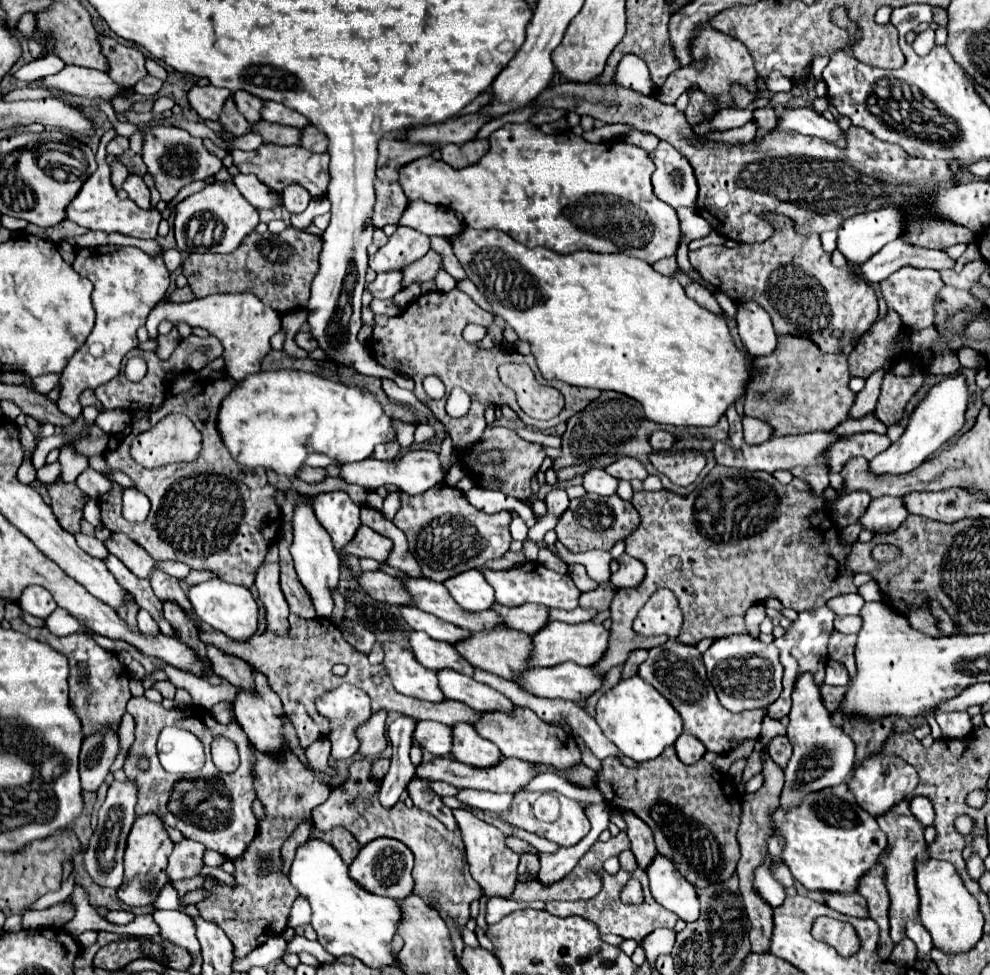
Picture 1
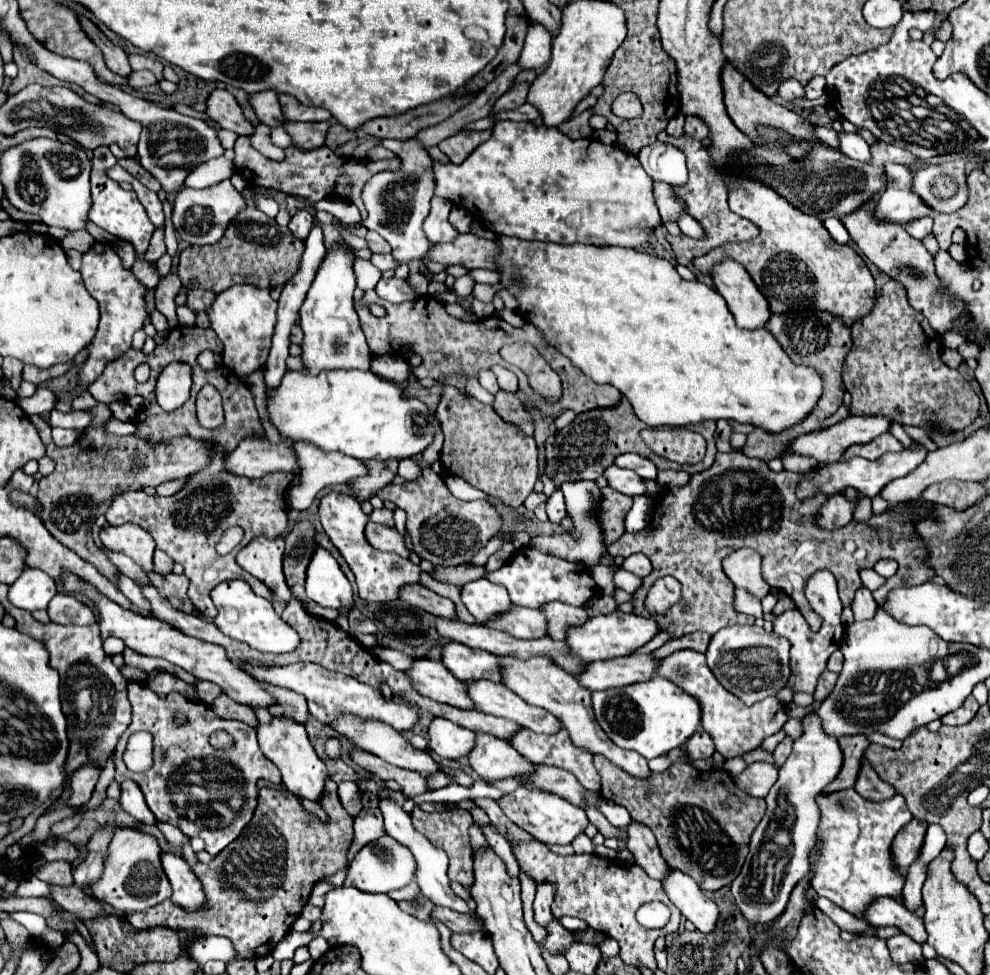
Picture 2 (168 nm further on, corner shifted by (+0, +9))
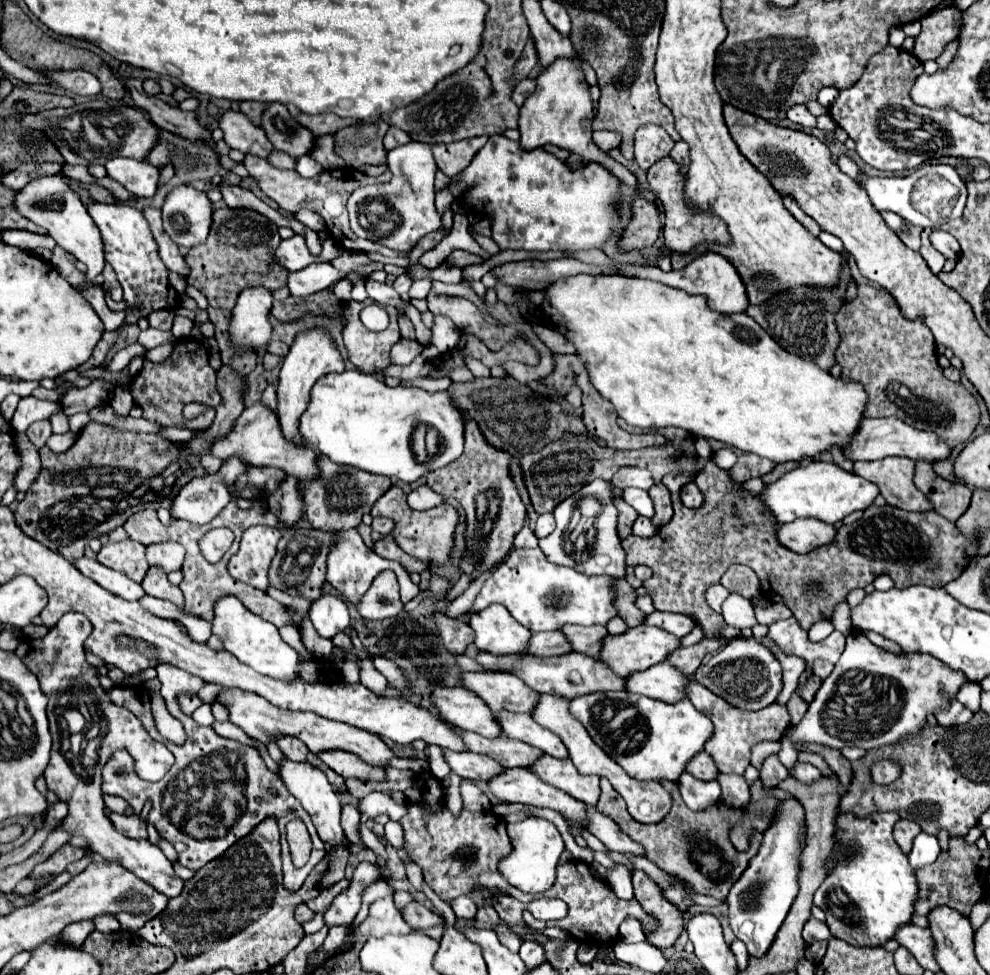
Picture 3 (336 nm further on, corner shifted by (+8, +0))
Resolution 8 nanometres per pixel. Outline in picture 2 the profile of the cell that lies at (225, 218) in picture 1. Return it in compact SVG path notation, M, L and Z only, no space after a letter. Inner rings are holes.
M229 179L205 187L205 189L181 189L175 197L175 207L173 207L173 225L179 237L191 245L213 245L217 243L223 233L227 231L229 223L237 213L247 209L247 203L243 195L231 185Z

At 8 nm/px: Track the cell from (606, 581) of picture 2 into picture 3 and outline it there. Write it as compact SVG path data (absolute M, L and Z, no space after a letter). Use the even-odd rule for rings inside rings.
M615 580L615 584L617 584L617 592L619 592L619 598L615 600L615 606L617 606L619 616L629 624L629 628L639 626L639 624L645 624L647 614L643 614L635 606L635 600L637 600L635 590L625 580Z

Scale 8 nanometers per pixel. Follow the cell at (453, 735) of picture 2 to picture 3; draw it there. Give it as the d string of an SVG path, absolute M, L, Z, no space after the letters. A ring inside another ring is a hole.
M445 752L445 760L449 762L455 774L477 782L487 782L505 770L499 762L491 760L489 756L475 752Z

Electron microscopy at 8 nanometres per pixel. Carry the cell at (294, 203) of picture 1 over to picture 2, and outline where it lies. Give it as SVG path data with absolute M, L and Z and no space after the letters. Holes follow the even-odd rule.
M299 209L291 221L289 221L289 229L293 235L297 235L299 239L305 239L307 237L307 231L311 229L311 223L313 223L313 215L307 211L307 209Z

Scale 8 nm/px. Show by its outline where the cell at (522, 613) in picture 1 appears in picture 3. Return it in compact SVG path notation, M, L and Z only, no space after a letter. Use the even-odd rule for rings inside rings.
M567 626L561 632L571 640L575 652L583 652L587 656L599 656L601 644L609 636L605 626Z

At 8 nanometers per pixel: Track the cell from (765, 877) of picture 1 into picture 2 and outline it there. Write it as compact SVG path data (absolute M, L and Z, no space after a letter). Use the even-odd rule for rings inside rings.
M809 711L801 719L801 727L803 735L795 739L789 759L779 769L779 777L765 797L767 813L753 831L745 865L731 883L733 897L743 917L751 925L775 921L785 911L793 887L809 873L807 851L811 851L815 845L815 833L819 825L815 795L819 795L837 777L843 765L843 751L837 743L837 737L823 731L821 719L815 711Z

